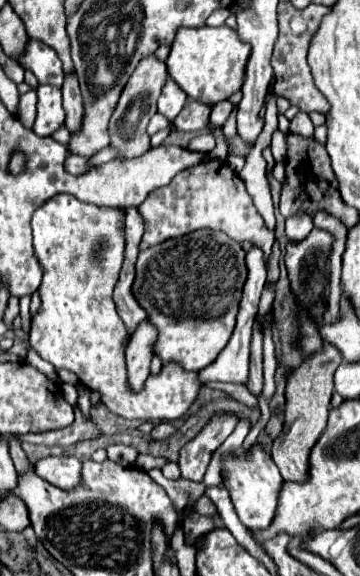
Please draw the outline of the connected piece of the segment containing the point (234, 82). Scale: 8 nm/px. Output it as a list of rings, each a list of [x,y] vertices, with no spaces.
[[[203,25],[195,29],[177,29],[165,63],[169,77],[187,93],[189,99],[215,105],[241,89],[245,57],[249,57],[249,45],[241,43],[233,29]]]

